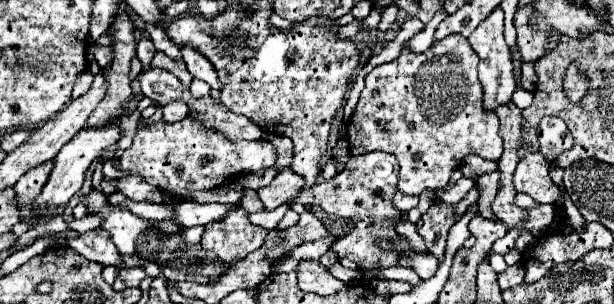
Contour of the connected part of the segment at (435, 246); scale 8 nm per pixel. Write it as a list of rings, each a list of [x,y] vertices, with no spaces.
[[[472,187],[470,193],[458,201],[456,205],[448,205],[442,201],[434,201],[430,209],[420,217],[416,223],[418,233],[422,235],[424,243],[428,249],[432,249],[432,255],[438,257],[438,261],[444,261],[444,251],[446,251],[446,235],[450,227],[468,211],[470,205],[478,201],[478,189]]]

